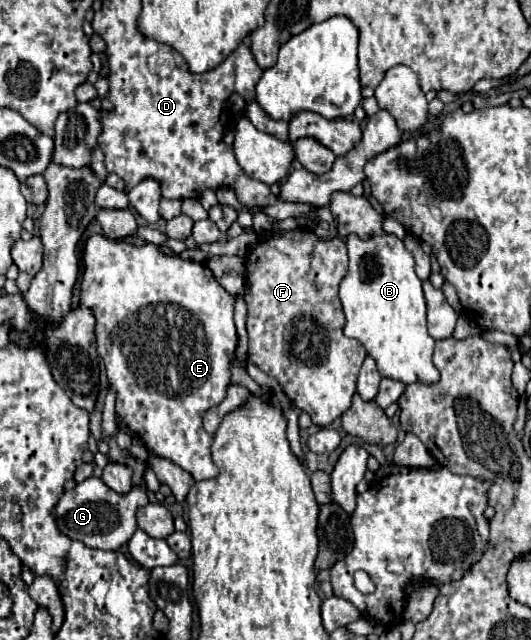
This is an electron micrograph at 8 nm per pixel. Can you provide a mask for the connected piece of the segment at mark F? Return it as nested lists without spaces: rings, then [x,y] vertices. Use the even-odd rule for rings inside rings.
[[[296,229],[282,237],[262,239],[246,255],[248,289],[244,301],[248,305],[246,331],[250,359],[268,377],[276,379],[294,407],[306,411],[318,427],[328,427],[334,419],[340,419],[340,415],[350,409],[352,395],[356,393],[358,371],[366,357],[366,349],[360,345],[360,341],[348,339],[342,333],[346,319],[338,299],[338,289],[346,271],[346,243],[338,237],[332,241],[322,241],[306,229]]]

